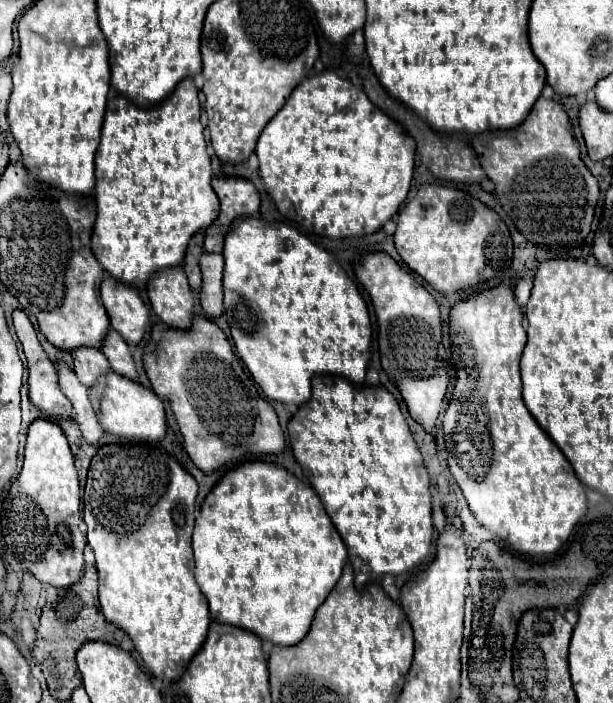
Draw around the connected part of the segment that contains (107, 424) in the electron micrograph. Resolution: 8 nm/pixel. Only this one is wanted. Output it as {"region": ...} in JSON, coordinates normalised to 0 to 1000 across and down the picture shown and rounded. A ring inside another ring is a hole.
{"region":[[[184,528],[181,533],[175,533],[175,539],[162,539],[155,550],[162,550],[158,596],[171,613],[210,627],[259,627],[269,622],[269,610],[272,610],[269,582],[263,568],[246,553],[233,550],[223,542],[214,545],[214,539],[201,539]]]}

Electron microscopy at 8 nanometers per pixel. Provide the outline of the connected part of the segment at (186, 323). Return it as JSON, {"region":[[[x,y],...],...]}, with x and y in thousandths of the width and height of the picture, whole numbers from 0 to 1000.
{"region":[[[272,380],[240,403],[240,420],[263,457],[285,468],[308,468],[315,454],[315,422],[299,380]]]}

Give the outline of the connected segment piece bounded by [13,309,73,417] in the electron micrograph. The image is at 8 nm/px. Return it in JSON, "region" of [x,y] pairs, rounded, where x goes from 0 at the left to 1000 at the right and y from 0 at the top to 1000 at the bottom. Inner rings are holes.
{"region":[[[24,440],[21,442],[21,462],[24,462],[24,474],[38,491],[38,499],[41,499],[41,508],[44,508],[44,522],[47,522],[47,568],[51,573],[77,593],[90,593],[90,590],[100,590],[100,593],[116,593],[119,590],[119,579],[113,573],[113,568],[103,562],[100,550],[96,550],[96,542],[93,542],[93,525],[90,519],[83,516],[83,511],[77,508],[77,502],[70,499],[67,488],[60,485],[60,477],[57,477],[57,468],[54,468],[54,459],[47,457],[44,445],[34,442],[34,440]]]}

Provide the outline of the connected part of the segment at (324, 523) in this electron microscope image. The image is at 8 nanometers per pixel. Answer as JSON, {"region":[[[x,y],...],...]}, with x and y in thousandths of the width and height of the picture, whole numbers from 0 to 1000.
{"region":[[[400,656],[357,681],[318,738],[315,787],[318,824],[341,855],[344,881],[396,892],[462,920],[501,903],[517,863],[553,826],[566,798],[566,778],[511,693],[439,656]]]}

